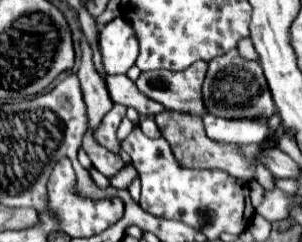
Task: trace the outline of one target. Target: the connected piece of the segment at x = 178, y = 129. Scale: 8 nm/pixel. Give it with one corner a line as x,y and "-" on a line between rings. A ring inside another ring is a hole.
162,112
156,114
156,124
160,128
162,138
170,144
174,158
178,162
182,162
184,168
218,168
228,172
230,176
236,176
244,182
252,182
256,176
254,172
248,170
250,162
242,158
242,154
238,152
238,148
234,144
222,144
222,142
214,142
206,136
204,128
202,128
202,118
200,116
192,116
192,114
182,114
182,112

